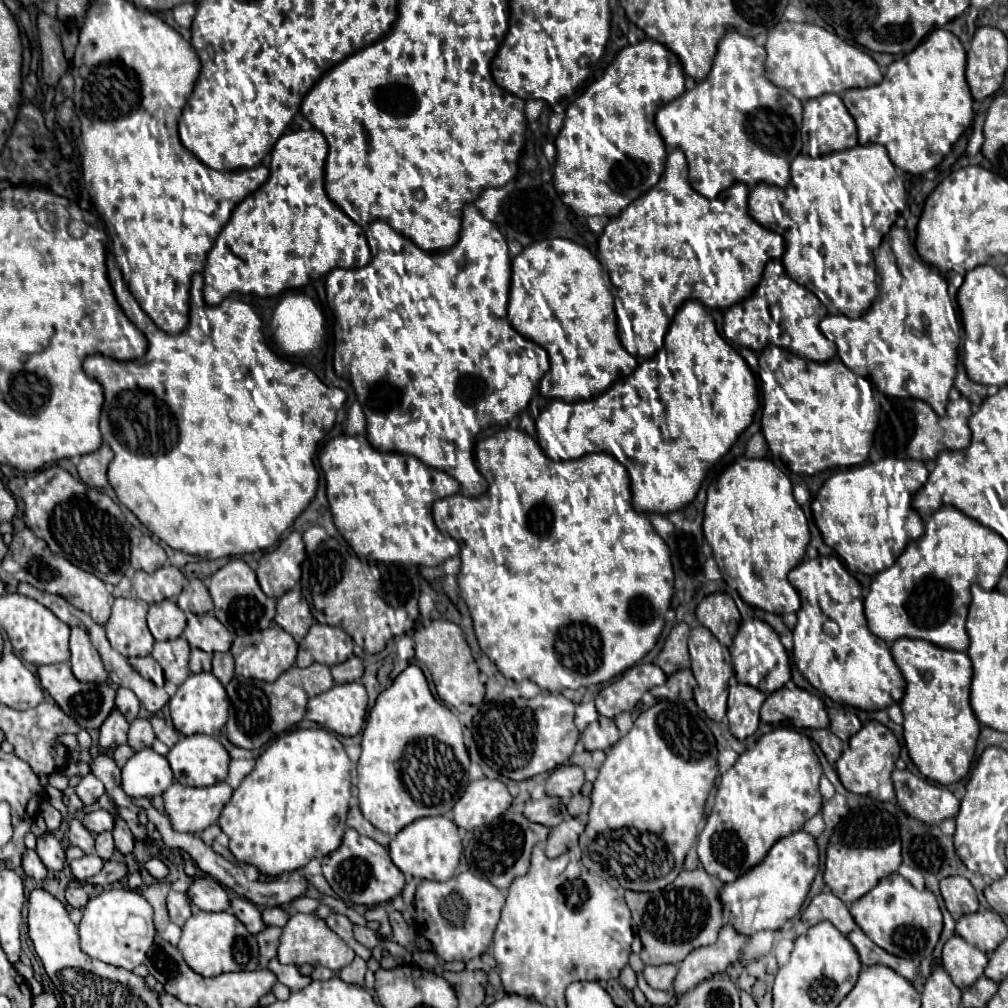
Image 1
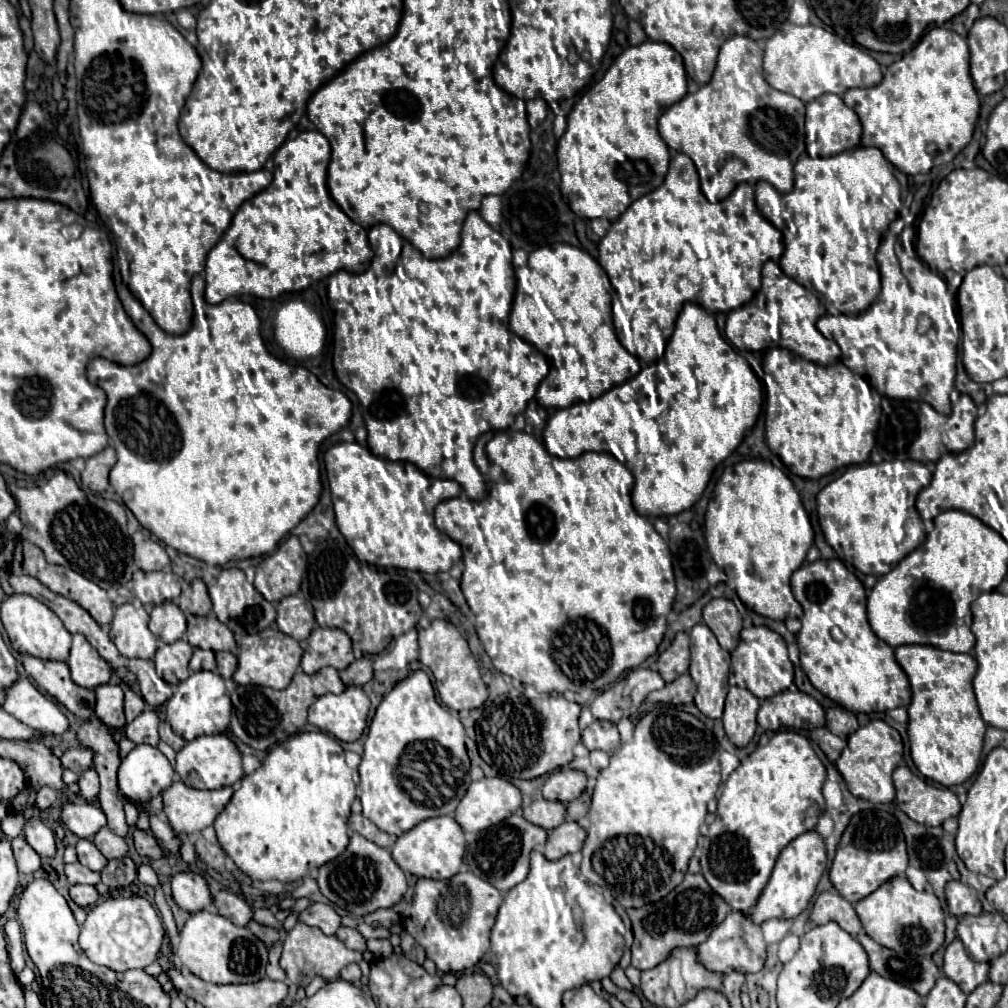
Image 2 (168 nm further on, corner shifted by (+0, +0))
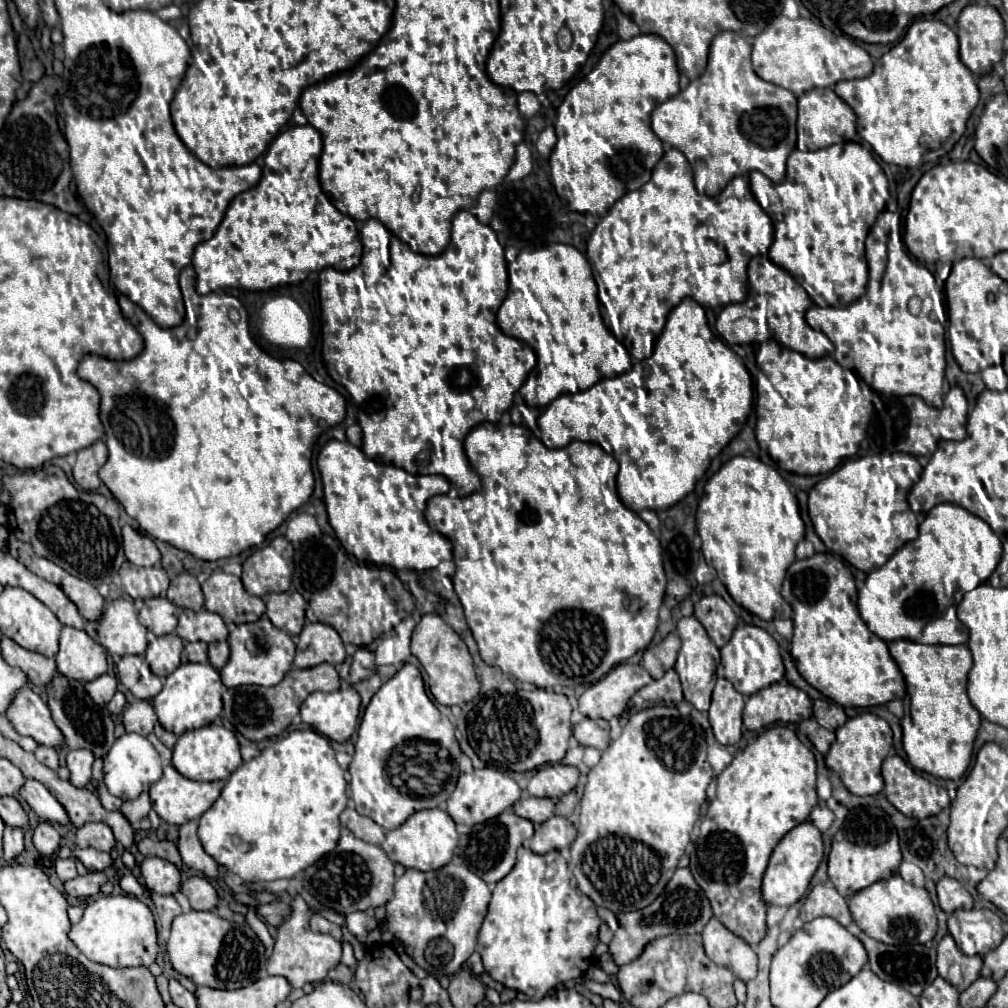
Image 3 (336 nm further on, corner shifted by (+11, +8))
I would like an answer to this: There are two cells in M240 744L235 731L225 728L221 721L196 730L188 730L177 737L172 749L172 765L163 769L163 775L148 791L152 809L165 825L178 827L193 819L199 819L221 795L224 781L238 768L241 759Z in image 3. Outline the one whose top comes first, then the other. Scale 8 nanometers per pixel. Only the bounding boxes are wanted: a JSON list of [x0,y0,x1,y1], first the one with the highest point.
[[172,721,243,781],[148,765,224,828]]

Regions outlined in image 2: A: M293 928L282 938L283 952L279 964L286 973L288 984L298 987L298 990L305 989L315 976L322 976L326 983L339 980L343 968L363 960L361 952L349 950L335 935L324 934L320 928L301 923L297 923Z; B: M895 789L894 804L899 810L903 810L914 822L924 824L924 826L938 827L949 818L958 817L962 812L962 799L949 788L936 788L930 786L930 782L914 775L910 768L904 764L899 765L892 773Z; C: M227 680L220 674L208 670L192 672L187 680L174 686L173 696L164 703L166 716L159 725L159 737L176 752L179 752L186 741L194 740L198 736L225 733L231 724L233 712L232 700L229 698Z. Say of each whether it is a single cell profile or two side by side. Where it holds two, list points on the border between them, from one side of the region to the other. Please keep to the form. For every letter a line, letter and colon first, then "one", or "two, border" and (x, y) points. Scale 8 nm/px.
A: one
B: one
C: two, border (163, 719), (168, 722), (176, 733), (187, 740)

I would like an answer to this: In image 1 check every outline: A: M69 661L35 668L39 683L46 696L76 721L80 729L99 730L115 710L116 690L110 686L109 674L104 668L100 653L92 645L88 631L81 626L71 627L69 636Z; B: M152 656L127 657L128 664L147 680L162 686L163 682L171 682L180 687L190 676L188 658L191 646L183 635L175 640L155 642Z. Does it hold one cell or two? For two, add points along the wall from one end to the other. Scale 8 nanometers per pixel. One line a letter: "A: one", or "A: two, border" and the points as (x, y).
A: two, border (68, 662), (72, 674), (81, 681), (108, 681)
B: two, border (152, 656), (161, 668), (164, 681)

